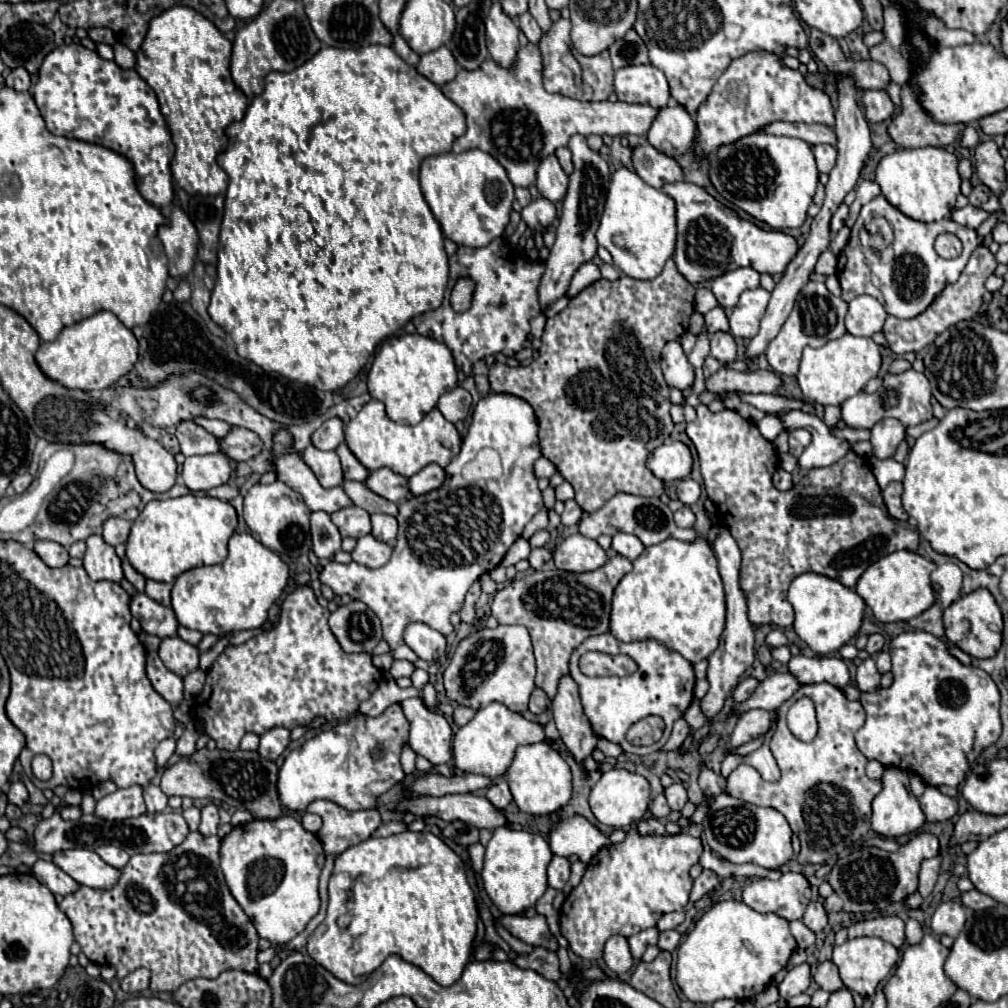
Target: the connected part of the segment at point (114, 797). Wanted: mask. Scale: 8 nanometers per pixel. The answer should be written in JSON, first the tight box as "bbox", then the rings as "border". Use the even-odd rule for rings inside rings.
{"bbox":[94,788,146,820],"border":[[[120,788],[114,794],[108,794],[96,802],[94,816],[102,820],[126,820],[146,812],[142,800],[142,788]]]}

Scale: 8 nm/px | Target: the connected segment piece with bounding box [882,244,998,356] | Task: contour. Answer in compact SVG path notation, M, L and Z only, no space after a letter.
M980 244L972 252L972 256L970 256L966 268L962 270L960 278L954 284L948 284L922 314L918 314L918 316L914 316L910 320L902 320L902 318L896 318L896 316L888 316L886 322L884 322L884 326L882 326L882 334L888 340L888 348L894 354L898 354L898 356L904 356L908 352L920 352L924 346L932 344L934 338L940 332L944 332L946 328L958 324L960 320L974 318L980 312L980 308L982 308L982 294L986 292L984 284L986 284L988 276L994 274L994 270L998 266L996 258L994 260L992 258L994 258L994 254L984 244Z

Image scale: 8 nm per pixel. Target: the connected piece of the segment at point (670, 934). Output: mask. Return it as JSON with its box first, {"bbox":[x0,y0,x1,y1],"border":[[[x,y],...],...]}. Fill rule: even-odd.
{"bbox":[658,930,680,952],"border":[[[668,930],[668,932],[660,932],[660,938],[658,938],[658,948],[660,950],[666,950],[666,952],[672,952],[680,942],[680,934],[676,930]]]}

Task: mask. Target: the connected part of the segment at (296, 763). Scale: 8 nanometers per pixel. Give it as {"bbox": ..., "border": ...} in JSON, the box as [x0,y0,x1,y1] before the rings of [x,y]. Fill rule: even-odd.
{"bbox":[276,704,408,812],"border":[[[398,704],[388,706],[376,718],[360,714],[348,722],[336,724],[330,730],[324,730],[324,732],[316,734],[314,738],[306,740],[304,746],[292,750],[284,758],[284,764],[280,766],[280,772],[278,772],[278,784],[276,784],[280,802],[288,810],[300,810],[300,812],[304,812],[308,808],[308,804],[314,800],[330,800],[350,812],[374,808],[376,796],[380,796],[382,792],[388,792],[392,786],[396,786],[404,780],[400,752],[402,752],[402,746],[406,740],[408,740],[406,718],[402,716],[402,708],[398,708]]]}

